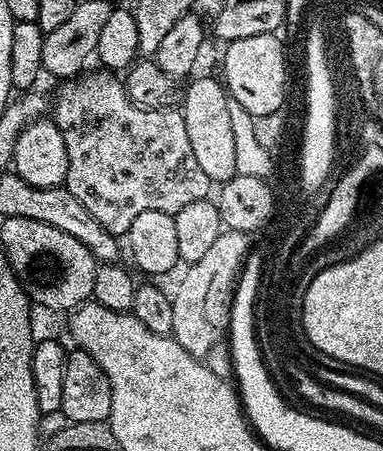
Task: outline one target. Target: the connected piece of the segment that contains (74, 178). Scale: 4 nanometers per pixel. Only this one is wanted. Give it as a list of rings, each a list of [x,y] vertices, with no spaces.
[[[87,71],[85,74],[79,74],[67,79],[63,83],[66,85],[59,90],[58,97],[52,100],[52,119],[54,125],[60,130],[60,134],[64,134],[64,150],[68,150],[68,174],[64,186],[72,194],[76,194],[76,199],[87,208],[88,214],[92,214],[92,218],[96,218],[96,222],[100,222],[100,226],[104,226],[104,230],[108,230],[113,236],[122,238],[129,233],[132,221],[139,214],[144,214],[144,210],[160,210],[164,214],[173,217],[180,210],[184,210],[184,206],[207,199],[212,192],[212,182],[208,178],[208,174],[204,174],[204,170],[196,162],[196,154],[192,154],[192,142],[188,142],[188,126],[184,126],[181,111],[164,108],[142,108],[139,104],[130,101],[126,93],[125,83],[119,77],[117,80],[114,77],[117,75],[113,71],[97,71]]]

